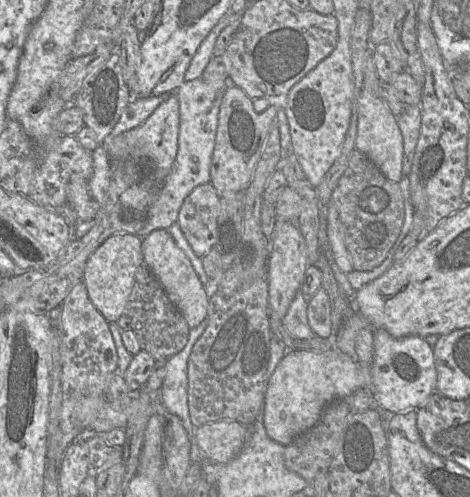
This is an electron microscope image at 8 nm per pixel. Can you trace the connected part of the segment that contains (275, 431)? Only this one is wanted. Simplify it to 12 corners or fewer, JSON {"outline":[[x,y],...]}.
{"outline":[[375,329],[362,367],[338,348],[292,350],[268,379],[263,424],[283,446],[326,406],[369,392],[378,409],[436,391],[424,338]]}

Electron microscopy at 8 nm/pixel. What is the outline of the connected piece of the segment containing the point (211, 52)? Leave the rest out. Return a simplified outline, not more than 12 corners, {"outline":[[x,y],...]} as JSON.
{"outline":[[230,11],[199,46],[185,73],[185,81],[201,78],[216,54],[215,44],[224,28],[237,24]]}

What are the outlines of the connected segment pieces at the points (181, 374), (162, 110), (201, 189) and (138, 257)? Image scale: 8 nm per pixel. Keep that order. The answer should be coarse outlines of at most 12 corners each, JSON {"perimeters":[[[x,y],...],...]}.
{"perimeters":[[[208,326],[190,329],[182,351],[167,359],[161,398],[191,442],[190,460],[208,459],[195,439],[188,407],[188,360]],[[171,93],[140,126],[105,148],[112,159],[147,160],[166,177],[175,161],[179,101]],[[211,183],[185,198],[177,223],[194,253],[214,246],[220,197]],[[107,238],[83,282],[110,323],[125,310],[144,260],[142,238]]]}

